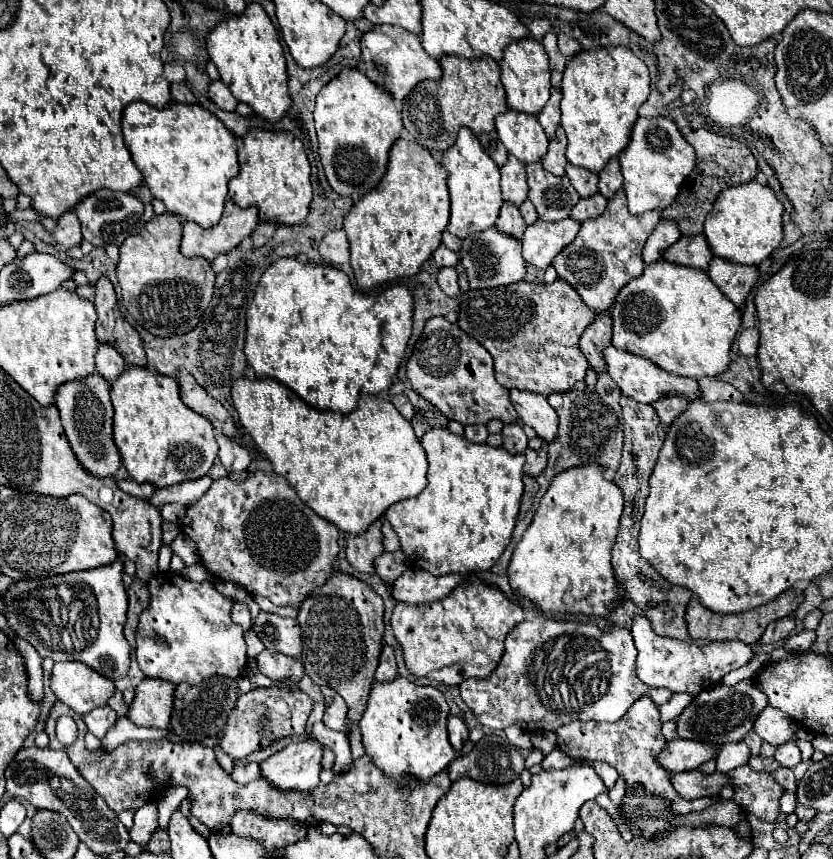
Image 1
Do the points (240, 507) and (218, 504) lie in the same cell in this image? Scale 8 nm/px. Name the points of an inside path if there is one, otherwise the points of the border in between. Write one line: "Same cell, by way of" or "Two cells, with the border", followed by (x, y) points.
Same cell, by way of (235, 512)

